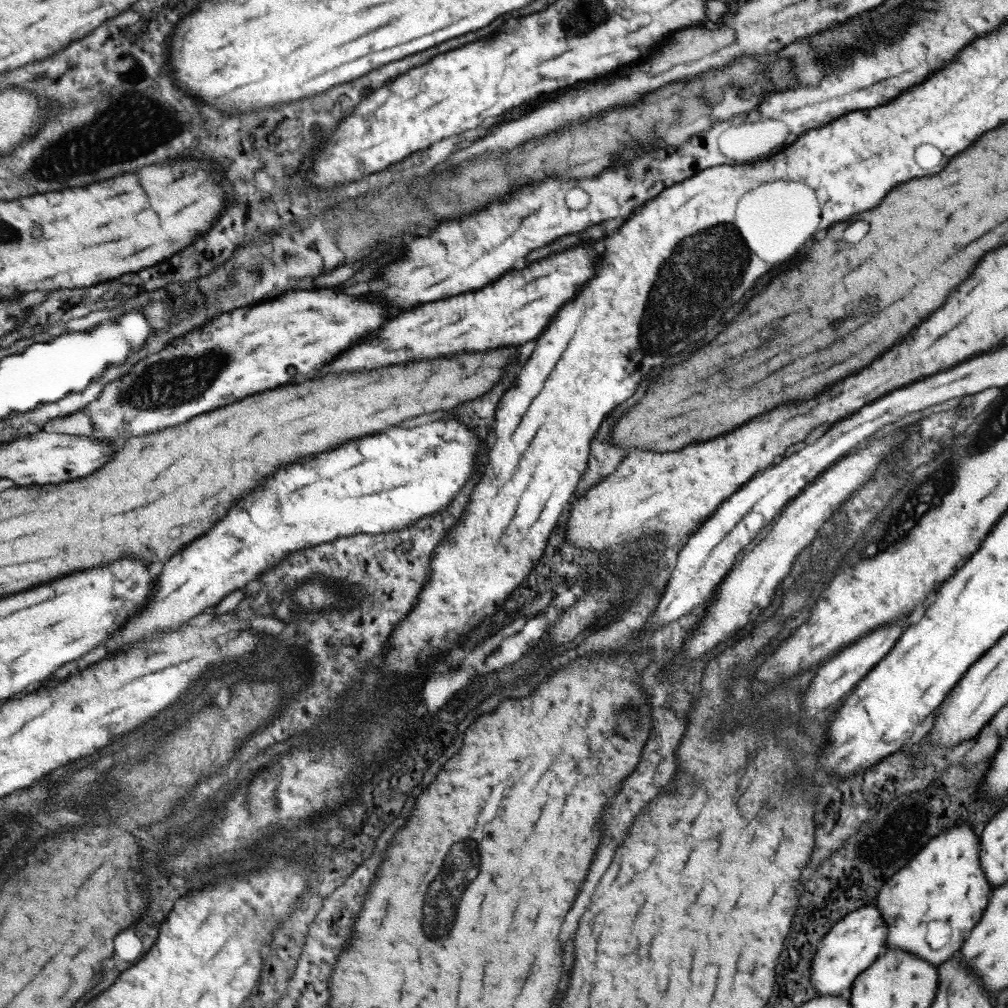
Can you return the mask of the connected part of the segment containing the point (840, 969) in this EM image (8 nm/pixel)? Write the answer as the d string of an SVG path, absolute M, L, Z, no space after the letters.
M866 905L847 913L823 936L810 964L811 984L817 995L850 998L852 982L886 949L886 924L877 905Z

